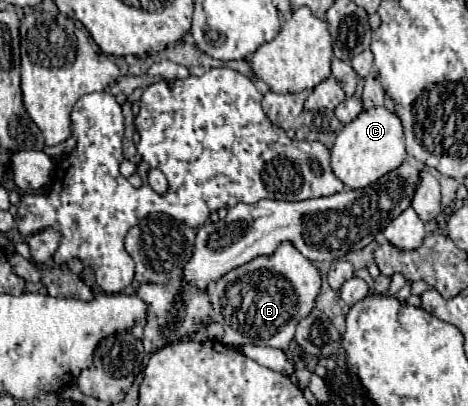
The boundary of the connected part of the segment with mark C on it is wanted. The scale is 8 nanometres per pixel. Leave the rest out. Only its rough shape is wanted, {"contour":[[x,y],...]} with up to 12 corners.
{"contour":[[363,110],[337,134],[331,170],[365,188],[401,166],[403,126]]}

